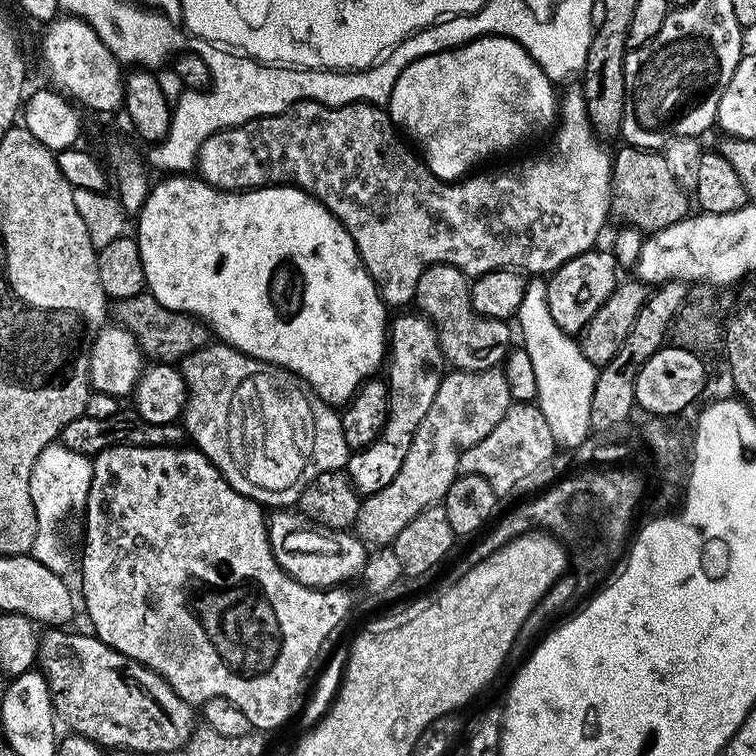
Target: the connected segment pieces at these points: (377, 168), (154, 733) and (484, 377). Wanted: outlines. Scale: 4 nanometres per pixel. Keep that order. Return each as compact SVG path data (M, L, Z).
M579 87L572 88L568 93L561 95L558 100L558 123L555 125L556 137L552 140L552 149L544 152L541 156L528 156L525 160L517 162L513 168L505 172L480 172L469 174L459 182L449 182L438 179L431 170L426 167L423 159L411 147L404 145L405 137L401 135L392 117L381 105L357 102L355 104L320 104L317 100L300 100L292 104L284 112L275 112L273 116L258 117L256 120L246 122L239 128L224 128L221 132L215 132L206 142L202 142L200 153L196 155L199 179L205 180L214 188L225 192L243 192L253 188L263 188L271 181L276 186L291 186L301 188L302 191L313 196L350 234L350 238L356 244L358 254L364 263L364 269L376 281L380 289L380 297L384 299L385 305L409 304L416 299L416 287L418 278L430 266L435 264L449 264L458 270L462 270L468 277L475 278L493 272L499 268L515 268L523 270L528 274L551 274L557 268L561 268L570 258L574 258L583 252L591 252L597 247L596 239L604 228L608 216L612 212L612 201L614 193L612 190L612 166L614 156L611 151L607 152L605 145L599 136L590 130L586 106L584 105L584 94Z
M48 630L48 633L43 633L40 636L40 650L38 653L38 668L44 673L48 680L49 690L52 692L52 702L55 708L55 715L61 721L65 720L69 724L71 731L77 736L88 736L91 740L95 740L101 746L109 746L113 744L116 748L129 748L132 752L176 752L185 747L188 741L192 738L192 733L197 727L198 720L192 717L194 712L193 705L186 703L182 697L177 694L171 686L162 679L162 677L150 670L146 665L139 664L136 660L132 660L126 654L122 654L118 650L114 650L106 642L102 642L94 634L87 634L83 636L80 632L64 633L64 630Z
M499 367L487 368L485 372L465 372L463 370L452 370L445 375L438 386L438 394L434 394L434 403L430 406L430 414L422 418L418 430L412 435L410 450L406 450L406 458L402 462L402 470L394 477L390 486L378 490L378 494L370 494L360 501L358 518L354 525L354 532L361 540L369 545L384 544L391 545L394 538L413 518L418 518L422 510L439 505L443 501L446 490L450 490L453 481L456 480L460 467L460 453L465 448L474 446L502 422L510 403L507 378Z

